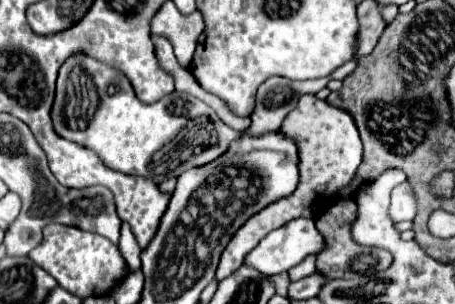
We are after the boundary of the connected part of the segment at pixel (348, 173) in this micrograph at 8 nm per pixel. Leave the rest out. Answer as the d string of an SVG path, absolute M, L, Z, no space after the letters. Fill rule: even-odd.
M308 94L300 98L298 106L284 118L284 124L280 126L280 134L296 140L298 160L300 160L300 184L296 186L296 192L292 192L292 196L284 196L284 200L276 200L276 204L262 208L260 214L256 212L256 216L248 220L248 224L244 224L244 228L240 228L236 236L232 236L232 240L228 242L228 248L222 252L222 258L216 270L218 280L224 280L234 270L238 270L244 262L244 256L268 232L300 216L314 218L330 202L336 202L338 190L352 182L354 172L362 162L362 142L352 116L340 108L328 106L324 100L318 100L316 96Z

